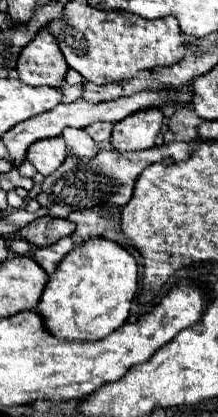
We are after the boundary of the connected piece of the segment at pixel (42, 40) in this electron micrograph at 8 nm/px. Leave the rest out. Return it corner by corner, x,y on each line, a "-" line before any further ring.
48,29
36,33
36,37
20,51
16,65
18,79
26,85
60,87
66,71
68,65

